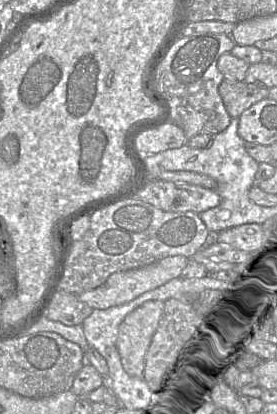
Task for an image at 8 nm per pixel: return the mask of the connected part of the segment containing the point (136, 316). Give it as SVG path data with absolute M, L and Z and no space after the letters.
M149 300L127 314L119 326L116 347L130 376L144 376L145 355L157 330L165 301Z

